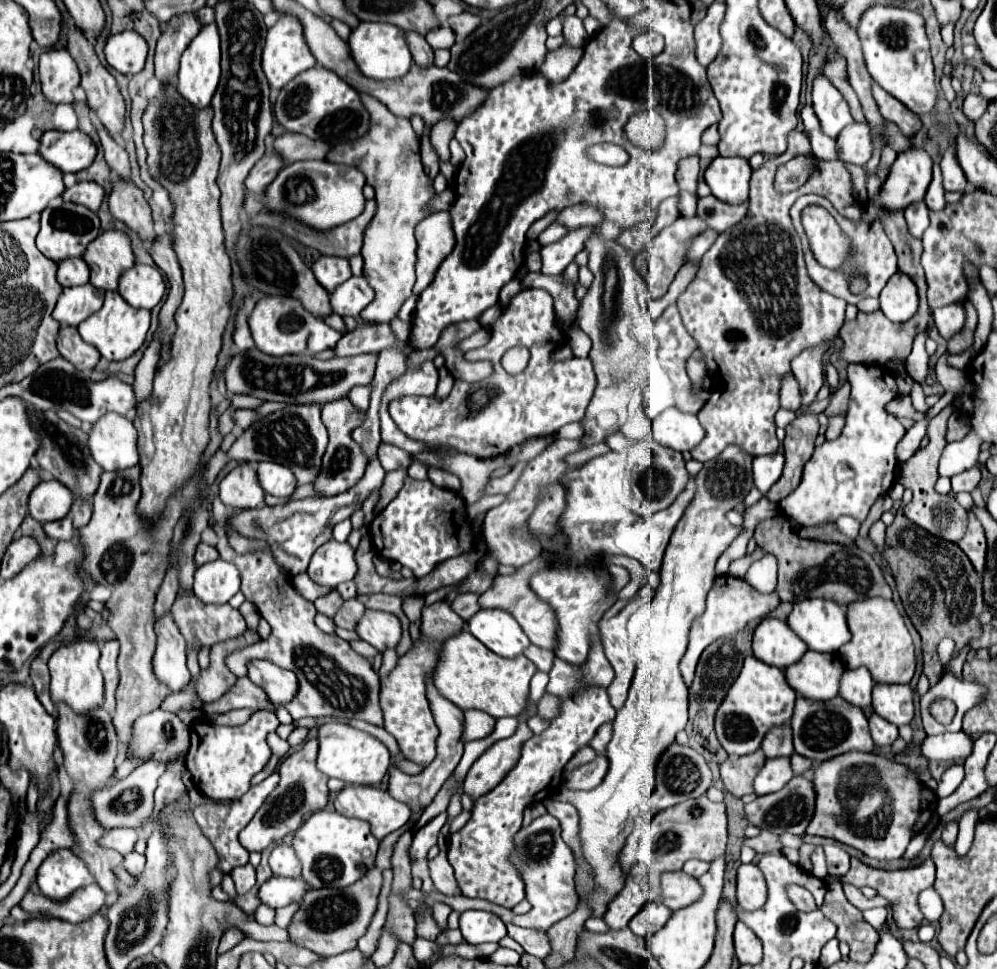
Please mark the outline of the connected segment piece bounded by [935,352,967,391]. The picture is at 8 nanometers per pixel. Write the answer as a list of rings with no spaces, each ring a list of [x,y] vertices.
[[[945,352],[942,358],[938,360],[935,366],[935,374],[937,380],[945,391],[957,391],[961,389],[965,383],[967,383],[967,373],[961,371],[961,369],[953,369],[949,363],[947,363],[948,352]]]

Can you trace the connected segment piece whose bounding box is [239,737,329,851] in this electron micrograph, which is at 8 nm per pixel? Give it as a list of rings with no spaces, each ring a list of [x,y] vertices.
[[[311,737],[305,741],[303,749],[291,753],[279,765],[281,781],[279,781],[277,789],[267,797],[263,807],[255,813],[255,817],[249,821],[249,825],[239,833],[239,843],[247,851],[263,851],[265,847],[281,841],[285,835],[295,833],[307,815],[311,815],[313,811],[319,811],[327,805],[327,799],[329,799],[327,779],[329,777],[317,769],[315,759],[317,759],[317,739]]]

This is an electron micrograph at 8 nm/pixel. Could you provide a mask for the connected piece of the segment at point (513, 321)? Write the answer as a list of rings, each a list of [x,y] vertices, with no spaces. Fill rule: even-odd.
[[[523,289],[521,293],[517,293],[511,299],[509,307],[493,323],[491,341],[485,347],[479,347],[479,349],[465,353],[467,361],[479,361],[479,359],[491,361],[495,367],[491,377],[487,377],[479,383],[467,383],[467,381],[455,379],[451,395],[441,399],[441,401],[435,397],[403,397],[403,399],[397,399],[389,405],[391,419],[411,439],[423,441],[423,443],[433,445],[433,447],[453,447],[457,451],[463,451],[463,453],[479,457],[479,459],[489,459],[489,457],[497,457],[501,453],[507,453],[513,445],[521,445],[523,441],[527,441],[531,437],[555,435],[563,425],[583,419],[585,407],[587,407],[587,403],[593,395],[593,389],[595,389],[595,373],[593,373],[593,365],[589,359],[551,361],[551,355],[555,353],[555,349],[563,347],[563,343],[565,343],[565,335],[557,323],[551,295],[545,289]],[[517,345],[527,347],[531,353],[531,359],[529,359],[529,365],[523,373],[509,375],[501,367],[501,357],[507,349],[517,347]]]

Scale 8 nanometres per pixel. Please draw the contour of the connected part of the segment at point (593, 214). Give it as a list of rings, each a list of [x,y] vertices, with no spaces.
[[[591,205],[567,207],[555,219],[555,223],[563,225],[567,229],[575,229],[575,227],[583,227],[583,225],[597,225],[599,221],[601,221],[601,215]]]

